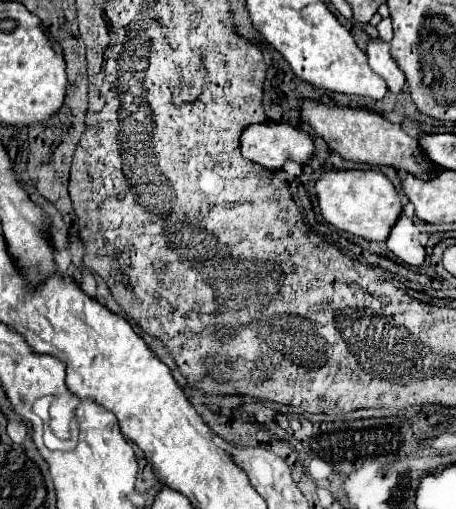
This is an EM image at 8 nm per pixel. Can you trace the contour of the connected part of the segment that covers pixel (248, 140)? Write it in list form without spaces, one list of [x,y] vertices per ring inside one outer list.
[[[257,123],[257,125],[245,127],[243,135],[239,137],[239,147],[241,147],[241,155],[245,155],[247,161],[259,163],[261,167],[267,167],[271,171],[281,169],[287,159],[293,159],[299,165],[303,165],[315,151],[313,141],[305,131],[285,123]]]

